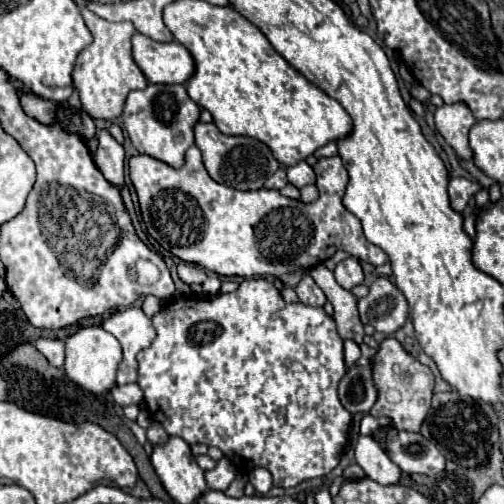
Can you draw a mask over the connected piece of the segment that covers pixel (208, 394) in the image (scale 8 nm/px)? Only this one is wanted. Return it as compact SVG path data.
M252 278L252 280L242 280L240 288L230 294L216 294L212 298L202 298L202 300L180 298L168 302L166 306L162 306L162 310L156 316L152 316L152 322L158 336L150 344L150 348L138 354L138 364L140 364L138 384L144 390L144 402L148 406L150 418L160 422L170 436L180 436L190 446L200 442L206 446L220 448L240 474L250 474L256 466L264 466L270 470L274 478L274 486L282 486L282 488L296 486L308 478L322 478L338 464L340 452L346 446L346 434L350 426L350 414L344 410L344 406L338 400L338 382L346 374L346 366L344 366L342 338L336 332L336 322L332 316L324 312L324 308L312 308L300 302L288 304L284 302L282 294L274 288L272 282L268 282L266 278Z

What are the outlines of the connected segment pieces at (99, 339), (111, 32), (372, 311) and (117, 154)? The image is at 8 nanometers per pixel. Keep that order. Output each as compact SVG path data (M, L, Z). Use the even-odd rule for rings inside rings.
M86 326L80 328L76 334L70 334L66 340L66 364L64 370L72 382L82 386L92 394L108 392L116 384L116 368L122 358L120 342L108 334L102 326Z
M82 10L82 16L86 20L86 26L92 32L94 40L76 58L76 66L72 72L74 88L80 94L82 110L92 120L114 122L122 114L128 92L144 90L144 86L148 86L148 80L142 74L142 70L136 66L136 62L132 58L132 50L130 50L130 38L136 32L136 28L132 26L132 22L102 20L96 14L92 14L90 10Z
M376 278L368 296L358 300L358 312L362 324L372 324L378 332L390 334L404 324L408 304L396 284L388 278Z
M102 130L98 134L98 148L94 152L94 162L98 170L104 174L104 178L114 188L120 190L124 184L124 148L108 134L108 130Z

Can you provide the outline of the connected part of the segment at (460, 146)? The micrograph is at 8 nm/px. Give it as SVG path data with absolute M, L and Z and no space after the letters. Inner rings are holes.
M464 102L438 108L434 122L438 132L446 138L446 142L456 150L460 158L472 158L472 152L468 148L468 130L476 122L476 118Z

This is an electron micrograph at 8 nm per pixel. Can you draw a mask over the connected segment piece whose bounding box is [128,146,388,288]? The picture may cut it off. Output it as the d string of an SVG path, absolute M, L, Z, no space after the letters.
M196 146L188 148L184 166L180 168L172 168L146 154L132 156L128 168L148 234L180 260L198 264L220 276L276 276L294 288L300 274L304 274L298 272L298 266L312 268L338 250L346 250L374 266L388 260L382 248L364 238L360 220L342 206L348 172L338 154L320 158L313 167L319 196L310 204L286 198L276 190L240 192L214 182Z

